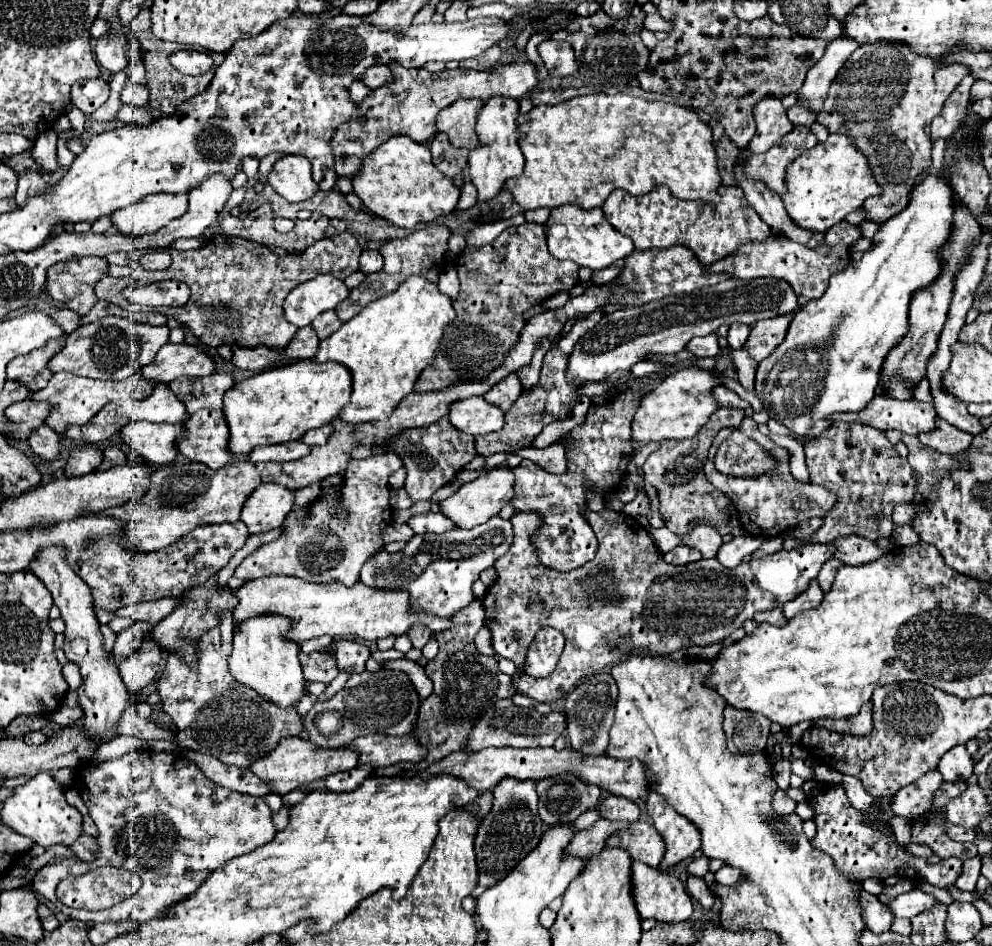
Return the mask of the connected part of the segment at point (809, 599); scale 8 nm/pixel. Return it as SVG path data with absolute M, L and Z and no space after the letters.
M813 579L801 595L797 595L793 601L789 601L789 605L783 605L783 613L787 619L793 619L799 611L815 609L821 601L823 601L823 591L821 591L817 579Z

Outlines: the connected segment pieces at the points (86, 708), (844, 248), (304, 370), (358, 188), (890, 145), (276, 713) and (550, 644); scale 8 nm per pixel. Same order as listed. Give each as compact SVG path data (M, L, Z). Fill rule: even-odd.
M61 545L41 549L41 553L29 565L29 571L45 583L45 587L53 595L53 603L61 611L61 619L65 621L63 651L71 663L79 665L81 677L83 677L83 683L77 689L79 705L85 713L83 729L89 733L89 737L97 737L101 741L111 741L113 737L117 737L113 725L121 719L123 711L129 707L129 691L125 689L125 683L121 681L117 665L113 665L109 661L111 657L103 649L103 635L99 633L99 621L93 611L91 589L67 565L67 551Z
M841 221L829 229L825 235L825 245L821 249L809 249L803 245L797 245L795 241L787 237L769 237L767 241L753 241L745 243L735 257L725 257L713 265L707 265L705 271L709 273L727 273L733 279L759 279L759 277L771 277L771 279L783 279L787 281L795 295L799 305L805 305L811 299L817 299L825 293L829 277L841 269L845 269L845 263L849 263L851 257L851 245L861 237L859 229L855 225L849 225L847 221Z
M301 359L285 367L261 371L225 391L223 413L229 425L227 449L231 455L247 457L257 445L301 439L309 429L333 421L345 403L349 403L349 371L343 365Z
M405 135L391 137L365 157L361 173L353 179L353 189L373 215L409 229L417 223L431 223L433 219L451 213L461 197L461 189L435 167L429 147L411 141Z
M861 45L841 67L825 101L825 111L817 115L817 123L827 127L829 133L853 137L857 149L869 163L873 179L883 189L881 195L863 205L865 219L869 221L883 223L903 211L917 175L931 167L931 121L941 113L945 99L961 79L969 75L969 69L963 65L935 67L937 63L931 57L909 53L905 45ZM865 85L867 95L863 95Z
M233 613L219 615L219 625L203 633L195 643L197 667L189 667L179 653L167 657L167 665L157 683L163 711L177 725L177 741L199 753L217 757L225 765L249 769L257 759L269 755L287 735L301 733L295 707L279 707L253 689L241 685L229 671L227 657L233 639Z
M543 627L535 635L535 639L529 647L529 655L527 655L529 675L545 677L545 675L553 673L553 669L559 661L559 655L563 653L563 645L565 645L565 637L557 629Z

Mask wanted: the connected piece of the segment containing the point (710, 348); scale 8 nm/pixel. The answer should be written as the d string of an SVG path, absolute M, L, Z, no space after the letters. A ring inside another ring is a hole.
M705 335L705 337L693 337L687 347L689 353L693 353L695 357L713 357L719 353L719 343L717 343L717 335Z

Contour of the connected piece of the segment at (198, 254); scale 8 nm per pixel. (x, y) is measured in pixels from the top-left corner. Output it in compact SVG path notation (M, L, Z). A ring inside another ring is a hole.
M349 231L337 233L333 239L323 239L299 255L285 257L277 257L269 247L243 237L215 235L193 251L169 249L173 261L163 277L173 273L171 277L189 285L191 299L175 319L187 333L195 335L203 347L285 347L297 331L295 325L285 321L281 307L291 289L317 275L333 275L341 281L347 279L351 273L359 271L361 251L357 237Z

